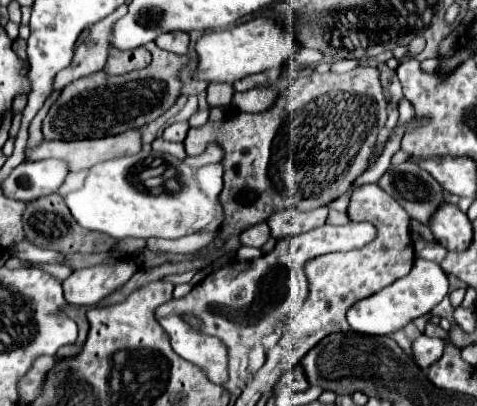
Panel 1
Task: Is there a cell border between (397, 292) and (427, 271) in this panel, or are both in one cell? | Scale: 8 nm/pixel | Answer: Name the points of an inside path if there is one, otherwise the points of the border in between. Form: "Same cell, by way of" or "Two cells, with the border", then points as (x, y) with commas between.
Same cell, by way of (396, 291)

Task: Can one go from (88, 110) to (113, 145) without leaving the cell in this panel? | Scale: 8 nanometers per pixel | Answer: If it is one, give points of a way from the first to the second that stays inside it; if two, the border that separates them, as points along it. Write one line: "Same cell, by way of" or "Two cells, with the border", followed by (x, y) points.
Two cells, with the border (44, 139), (48, 141), (97, 139), (104, 138), (107, 136), (119, 135), (128, 132), (132, 129), (139, 129)

